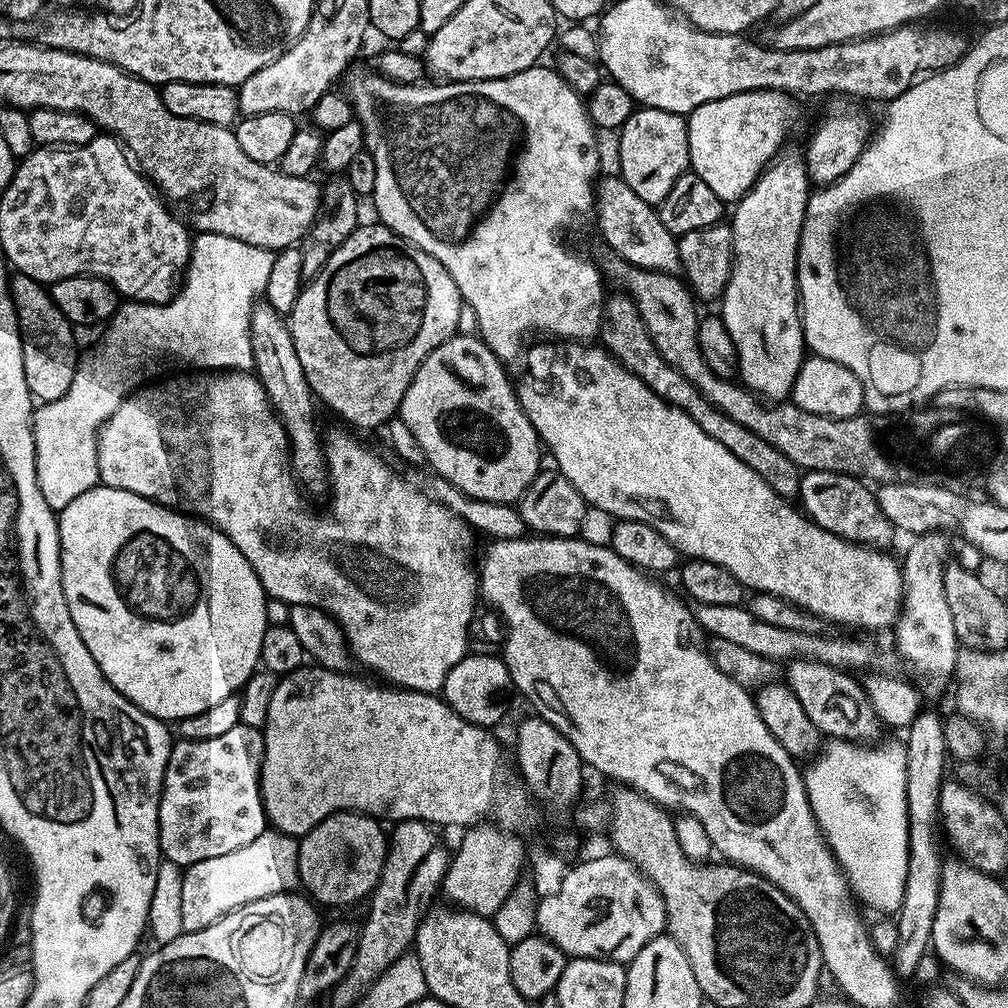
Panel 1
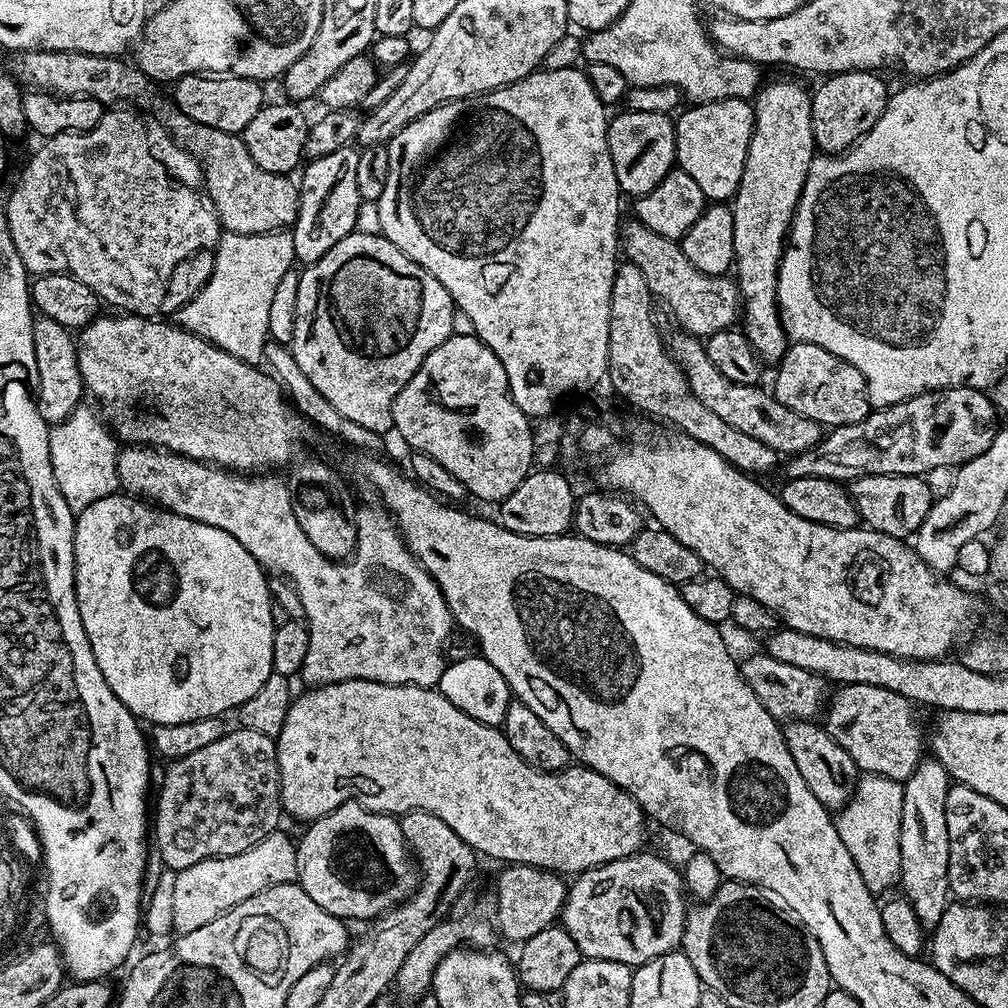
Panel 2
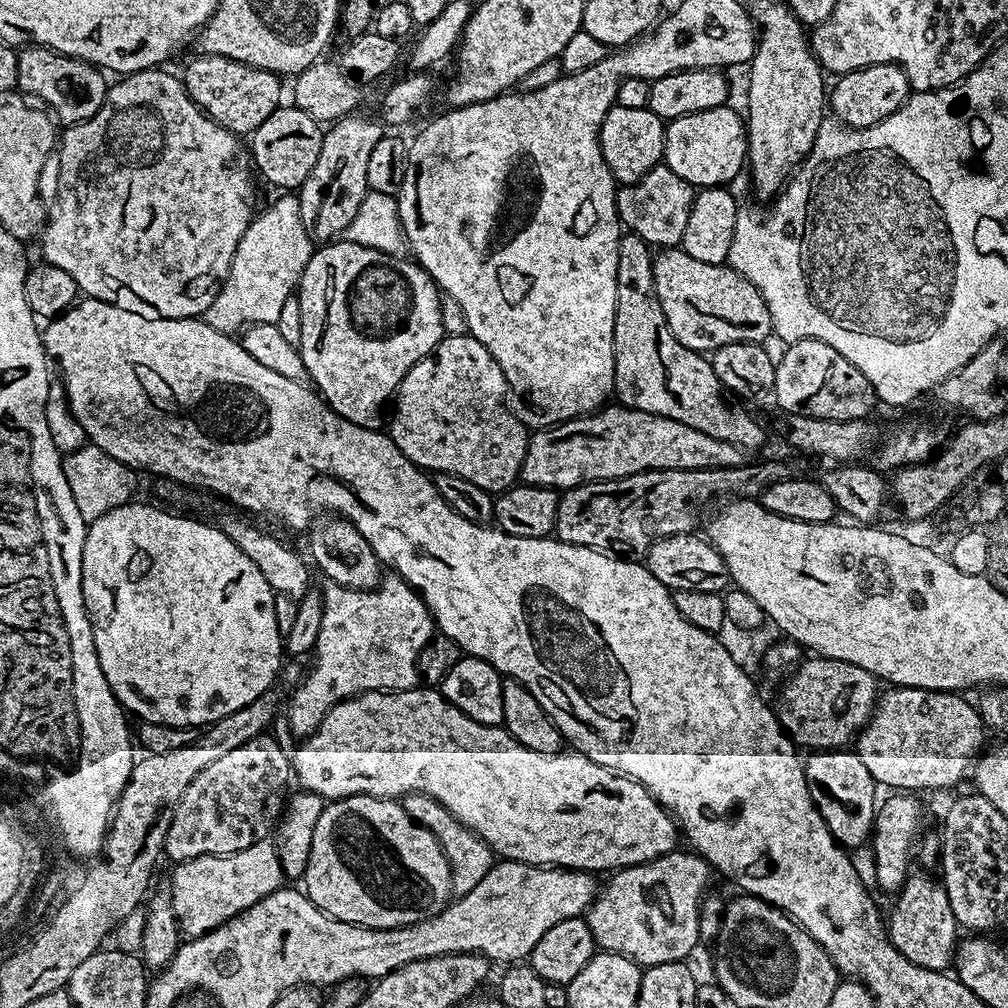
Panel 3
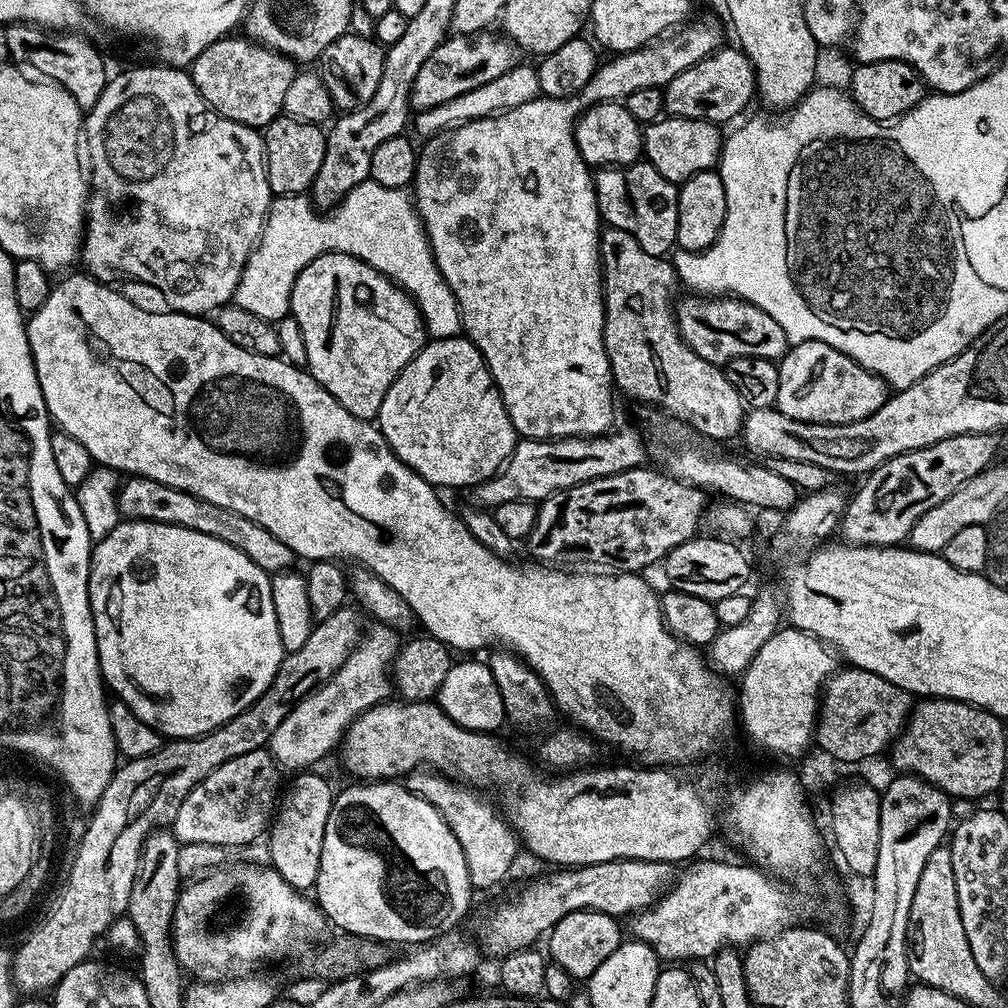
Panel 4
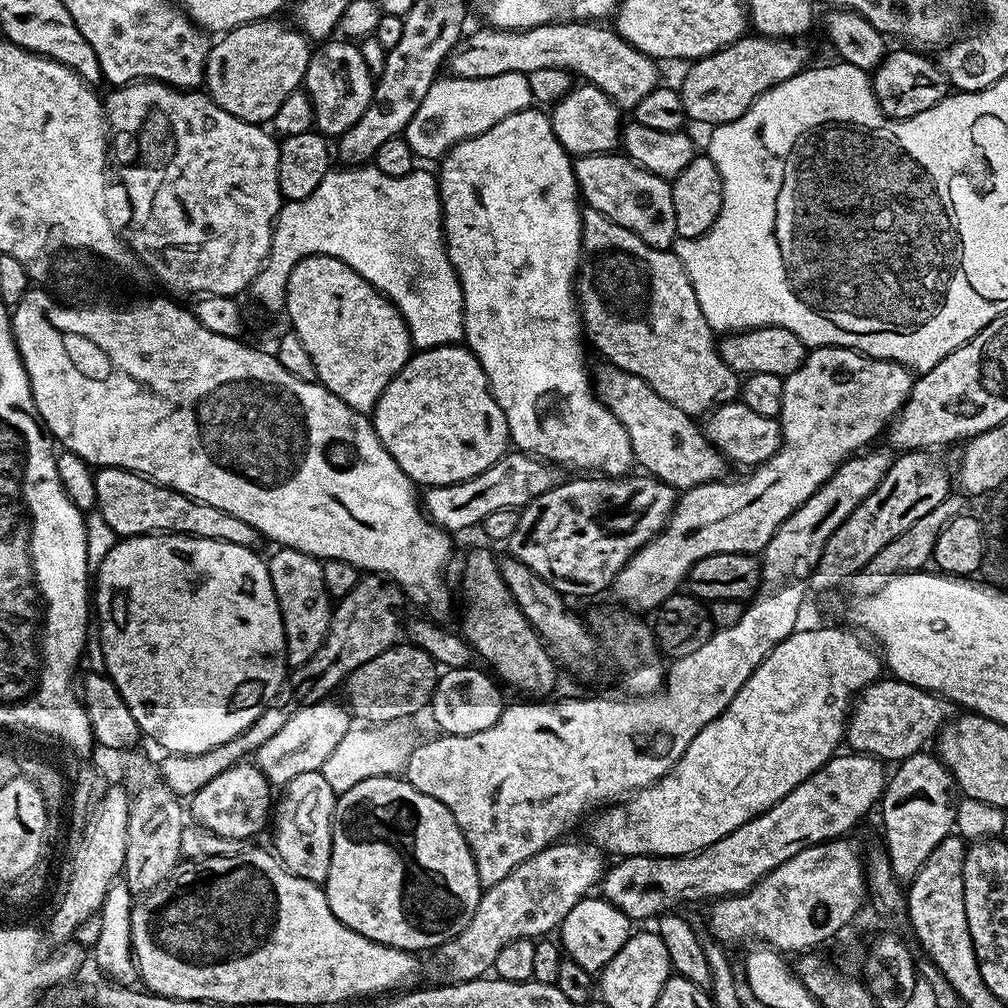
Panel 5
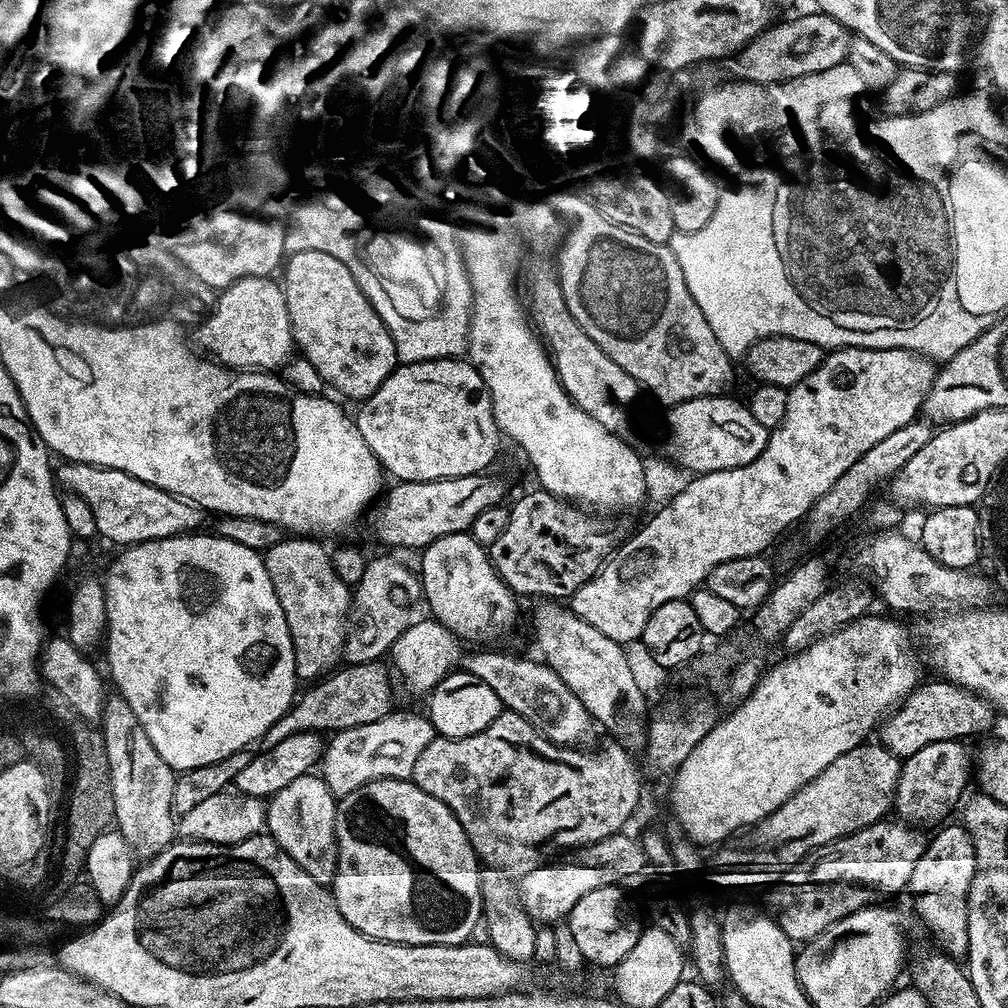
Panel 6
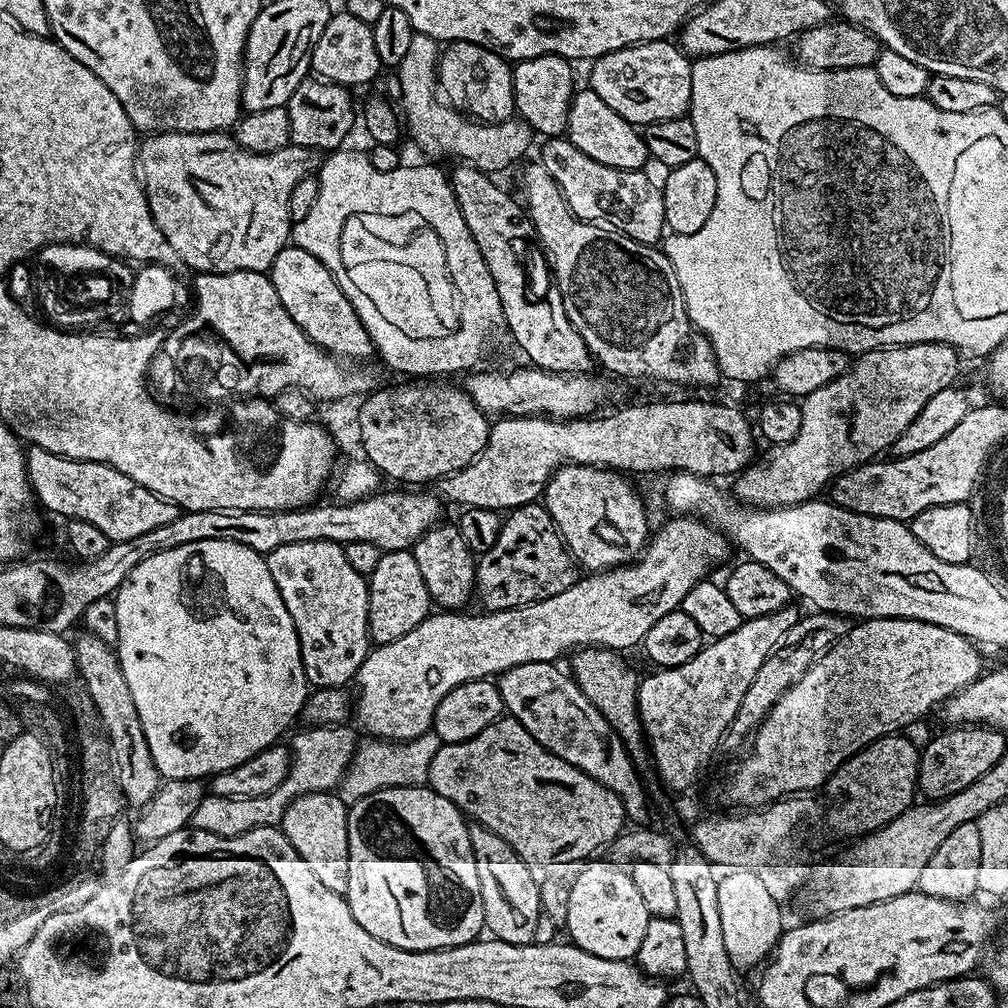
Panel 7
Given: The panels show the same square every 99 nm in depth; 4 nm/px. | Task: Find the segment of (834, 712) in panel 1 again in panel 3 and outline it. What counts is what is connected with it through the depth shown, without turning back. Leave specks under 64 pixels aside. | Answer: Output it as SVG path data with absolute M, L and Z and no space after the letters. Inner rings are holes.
M892 686L887 689L889 692L879 697L876 701L876 706L872 710L872 715L868 717L868 721L860 729L854 740L854 751L858 754L858 758L862 758L862 766L873 776L877 785L884 784L888 790L907 790L909 793L919 793L919 788L952 788L964 775L969 775L970 769L973 767L974 761L981 755L982 749L985 747L984 736L986 737L986 729L980 713L976 710L976 705L970 699L963 700L963 695L960 692L935 692L929 688L902 688Z

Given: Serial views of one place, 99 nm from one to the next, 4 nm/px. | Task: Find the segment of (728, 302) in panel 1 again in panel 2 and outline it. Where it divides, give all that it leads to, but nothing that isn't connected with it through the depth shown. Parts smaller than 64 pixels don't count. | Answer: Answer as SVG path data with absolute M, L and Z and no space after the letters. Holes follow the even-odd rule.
M792 80L765 83L754 97L756 121L746 154L746 166L735 196L730 201L734 214L734 276L742 297L742 331L754 346L756 355L765 365L772 366L784 357L790 347L790 337L784 331L780 305L776 303L776 276L780 273L780 259L784 257L790 236L792 219L800 201L812 160L818 154L814 130L810 122L812 98L809 89Z

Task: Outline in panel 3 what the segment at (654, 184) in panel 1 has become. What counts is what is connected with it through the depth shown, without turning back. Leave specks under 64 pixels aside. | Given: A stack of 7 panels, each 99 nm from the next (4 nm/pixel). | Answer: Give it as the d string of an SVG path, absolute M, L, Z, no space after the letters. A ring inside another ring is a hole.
M615 103L602 118L600 127L600 149L606 166L617 185L638 182L664 158L665 121L658 118L649 108L630 110L630 106Z

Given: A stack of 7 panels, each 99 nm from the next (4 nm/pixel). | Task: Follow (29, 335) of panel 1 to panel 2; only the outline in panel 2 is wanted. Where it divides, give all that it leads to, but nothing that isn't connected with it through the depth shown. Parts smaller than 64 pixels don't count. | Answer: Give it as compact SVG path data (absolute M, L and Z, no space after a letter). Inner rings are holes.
M37 315L32 322L34 334L34 362L36 363L36 382L34 399L38 414L48 425L61 424L72 411L81 407L80 395L85 395L84 380L78 370L78 354L73 333L58 326L54 318Z

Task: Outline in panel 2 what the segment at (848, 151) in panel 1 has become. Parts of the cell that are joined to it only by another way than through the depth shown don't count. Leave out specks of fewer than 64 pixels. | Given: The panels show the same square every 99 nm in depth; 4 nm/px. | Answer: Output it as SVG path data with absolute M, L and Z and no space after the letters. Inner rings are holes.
M853 70L851 72L831 73L820 85L816 92L811 93L812 109L810 122L814 130L816 147L824 154L839 154L848 151L861 136L882 118L888 105L890 88L884 85L884 80L872 70Z

